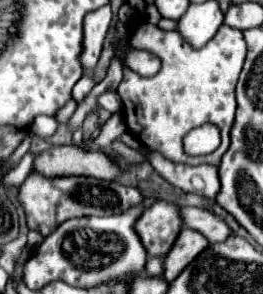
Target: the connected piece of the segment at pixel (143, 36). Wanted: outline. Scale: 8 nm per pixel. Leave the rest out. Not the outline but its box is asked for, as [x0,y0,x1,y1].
[118,22,246,166]

